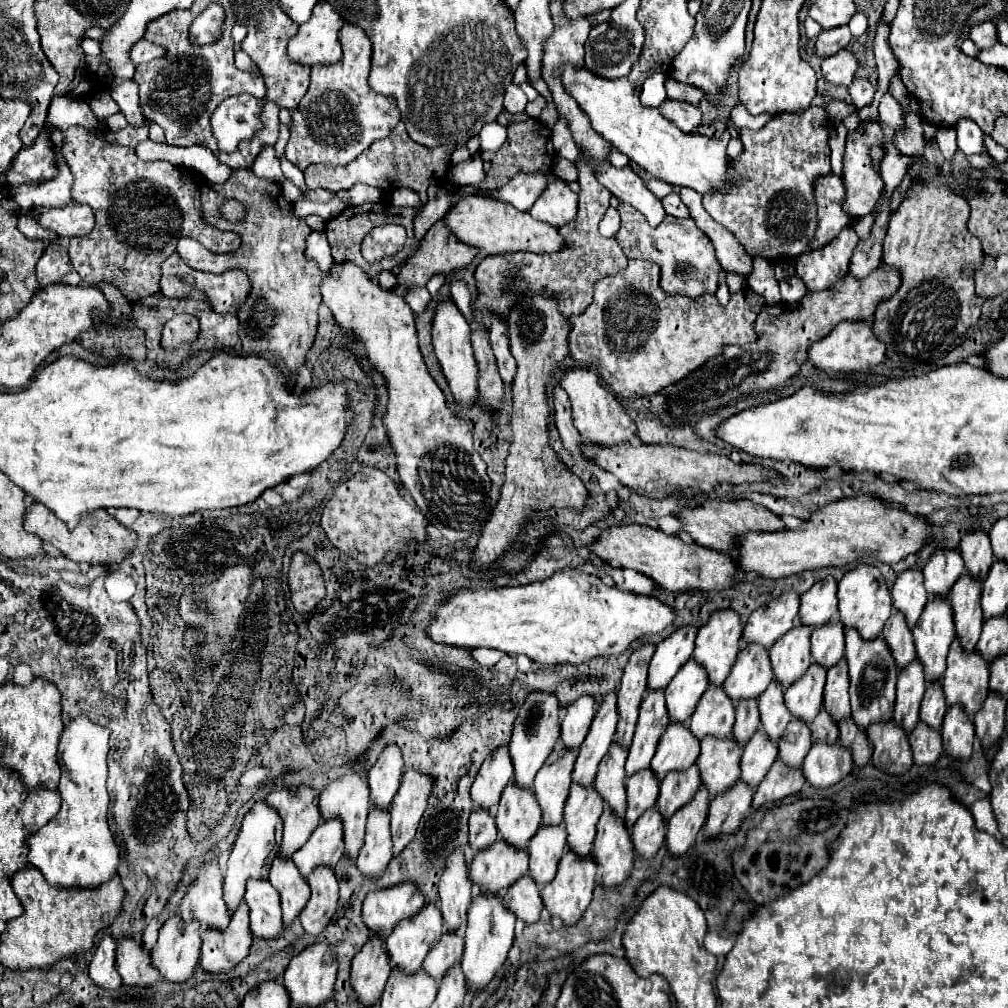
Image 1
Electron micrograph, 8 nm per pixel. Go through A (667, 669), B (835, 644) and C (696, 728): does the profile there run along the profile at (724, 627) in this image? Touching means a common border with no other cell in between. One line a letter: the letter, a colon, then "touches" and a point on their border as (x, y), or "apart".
A: touches (694, 642)
B: apart
C: touches (715, 686)

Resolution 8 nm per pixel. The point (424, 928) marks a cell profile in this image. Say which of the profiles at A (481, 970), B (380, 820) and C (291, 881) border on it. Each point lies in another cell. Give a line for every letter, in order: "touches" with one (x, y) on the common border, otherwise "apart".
A: apart
B: apart
C: apart

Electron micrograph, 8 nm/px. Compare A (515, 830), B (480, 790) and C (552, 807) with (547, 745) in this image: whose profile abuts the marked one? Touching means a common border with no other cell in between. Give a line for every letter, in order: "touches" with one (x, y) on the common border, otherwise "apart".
A: touches (519, 787)
B: touches (511, 762)
C: touches (542, 765)

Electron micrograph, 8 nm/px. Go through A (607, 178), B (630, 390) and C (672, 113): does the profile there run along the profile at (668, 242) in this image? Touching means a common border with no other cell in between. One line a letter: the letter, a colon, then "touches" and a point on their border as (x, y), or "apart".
A: touches (643, 214)
B: touches (660, 285)
C: apart

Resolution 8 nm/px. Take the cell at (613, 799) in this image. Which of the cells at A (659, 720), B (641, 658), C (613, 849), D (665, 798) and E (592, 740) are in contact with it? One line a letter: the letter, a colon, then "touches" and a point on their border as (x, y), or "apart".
A: touches (624, 764)
B: touches (620, 745)
C: touches (613, 812)
D: apart
E: touches (600, 761)

